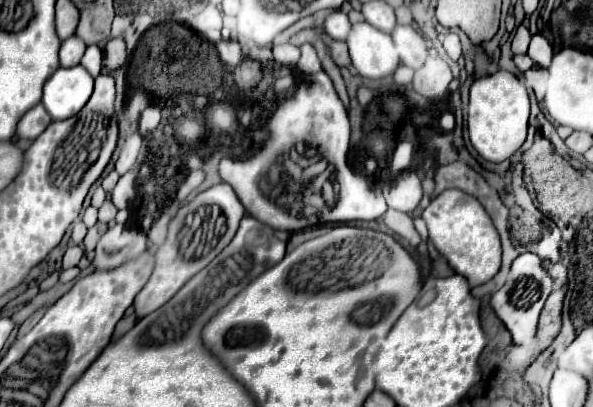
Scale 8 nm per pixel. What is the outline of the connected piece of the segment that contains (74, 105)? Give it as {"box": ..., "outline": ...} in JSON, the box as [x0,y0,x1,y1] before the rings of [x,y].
{"box":[42,67,94,119],"outline":[[[60,67],[46,83],[42,105],[52,119],[68,119],[80,113],[94,91],[94,77],[82,67]]]}

